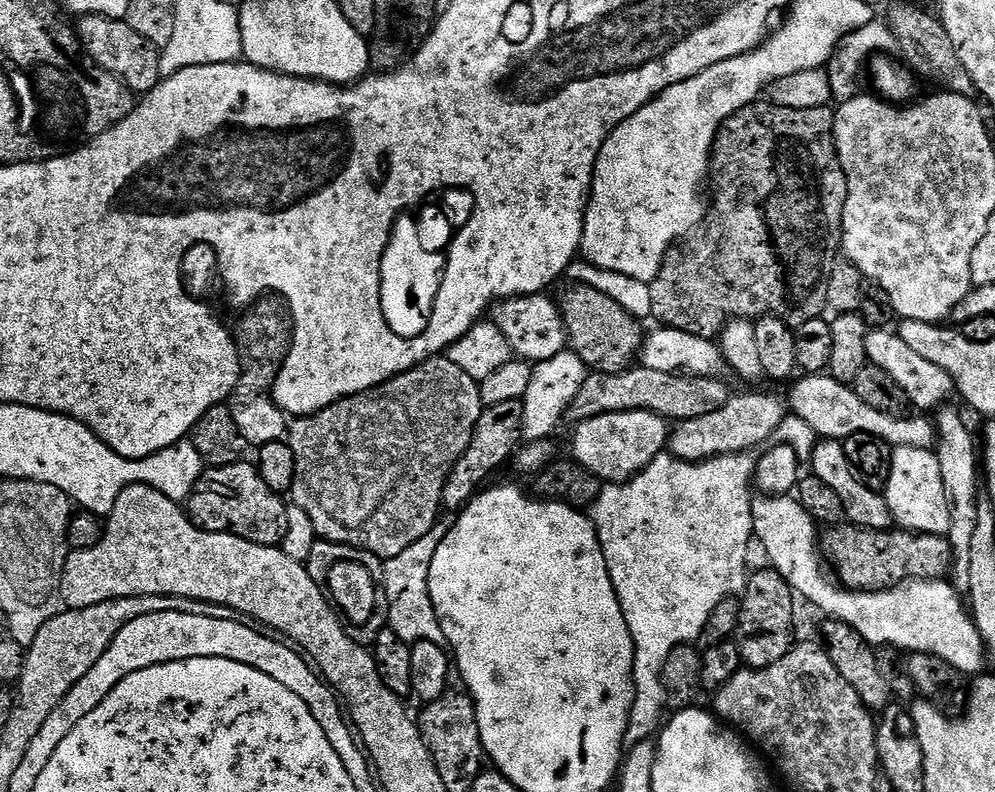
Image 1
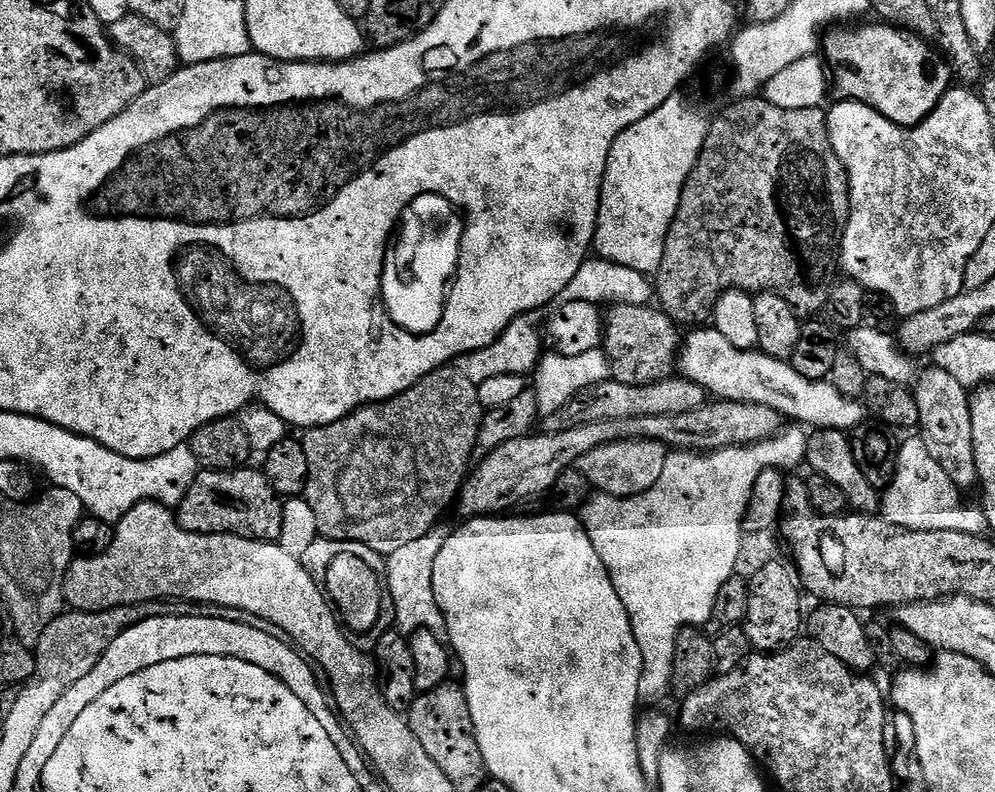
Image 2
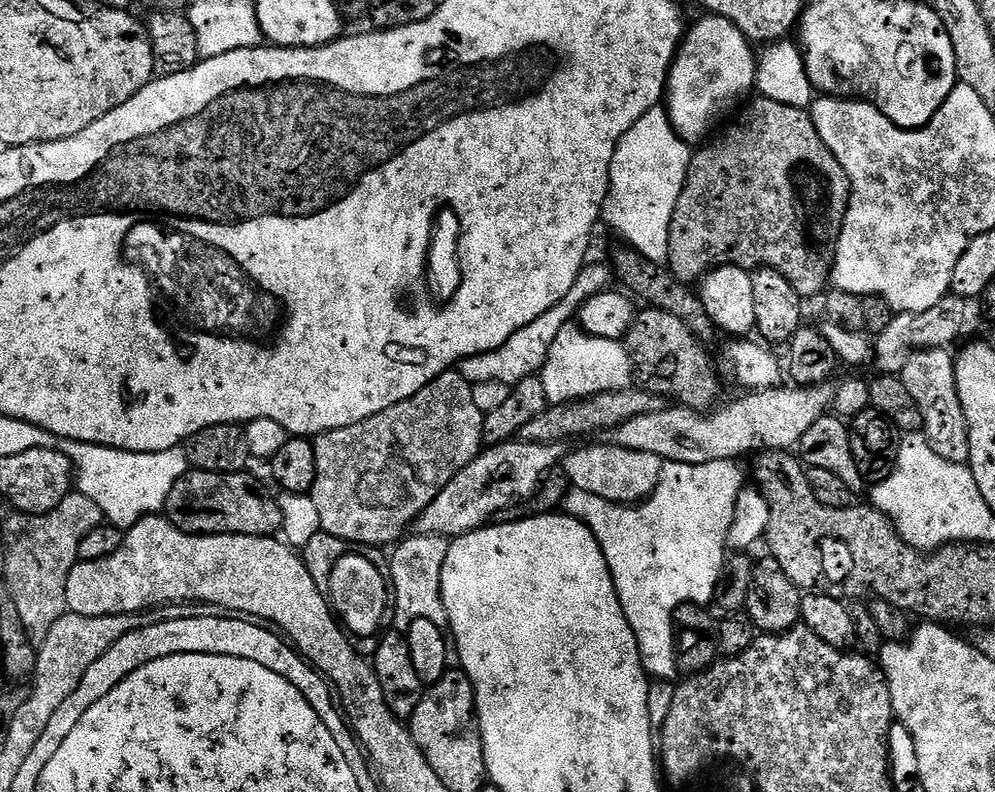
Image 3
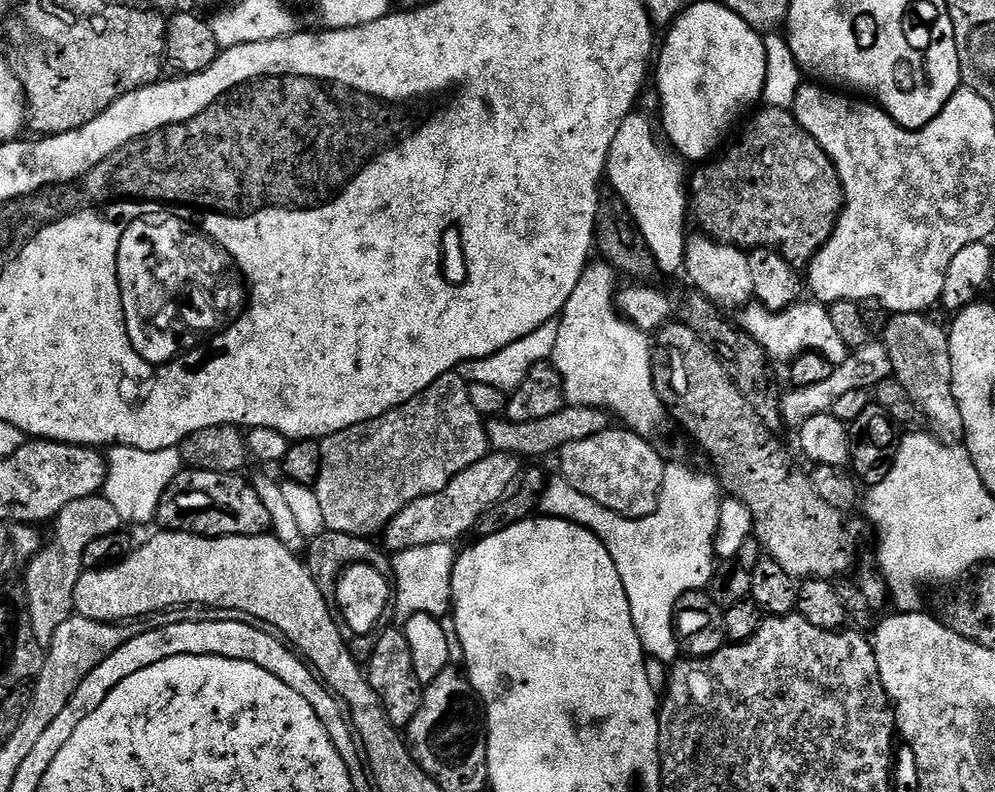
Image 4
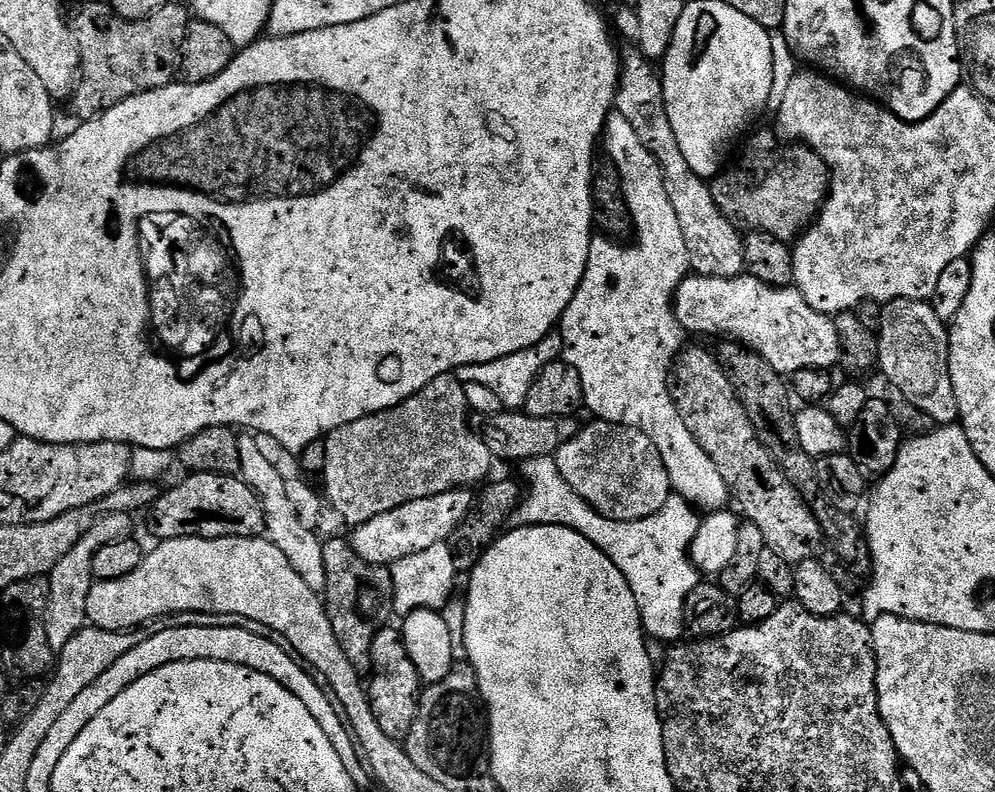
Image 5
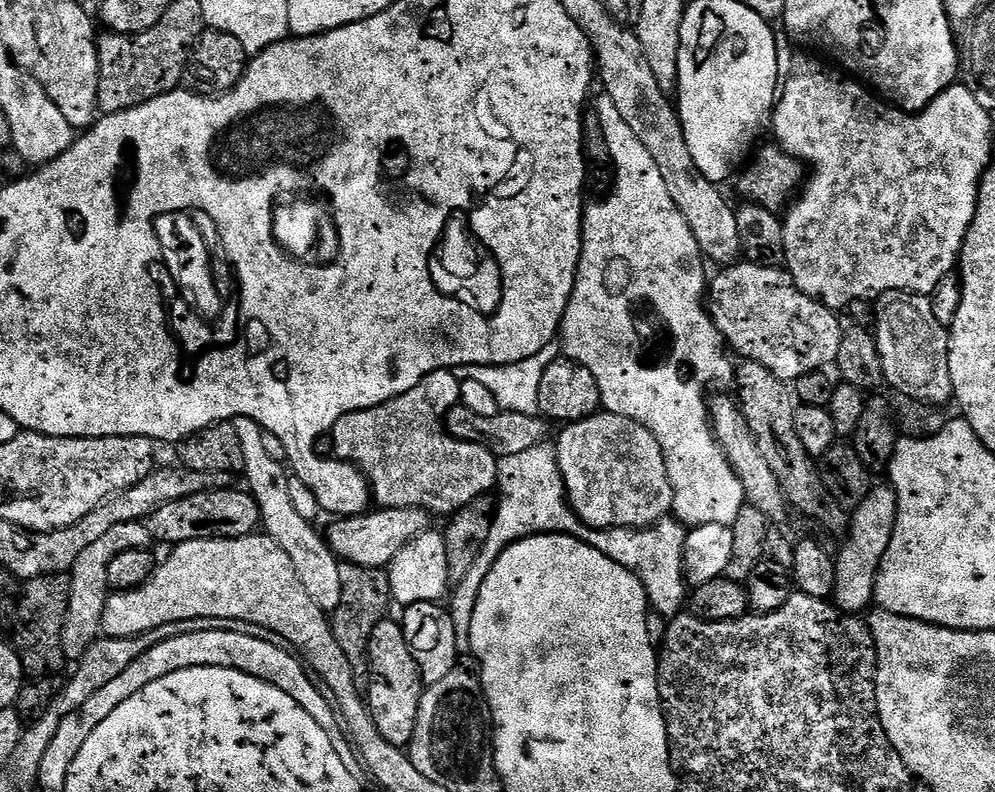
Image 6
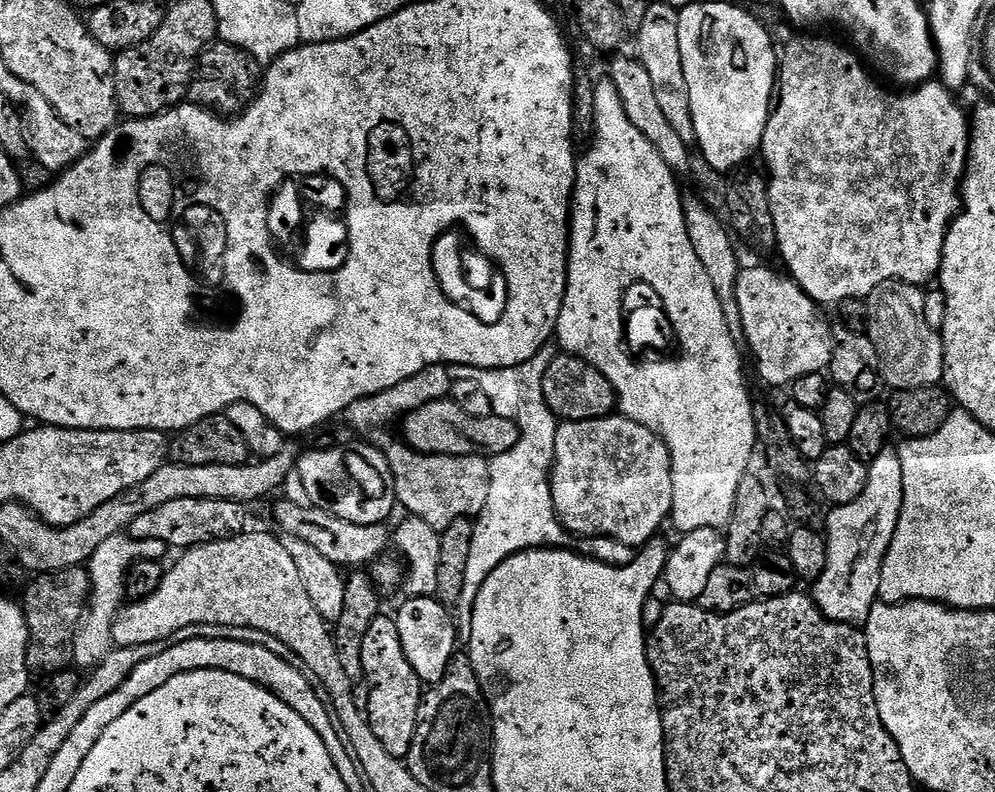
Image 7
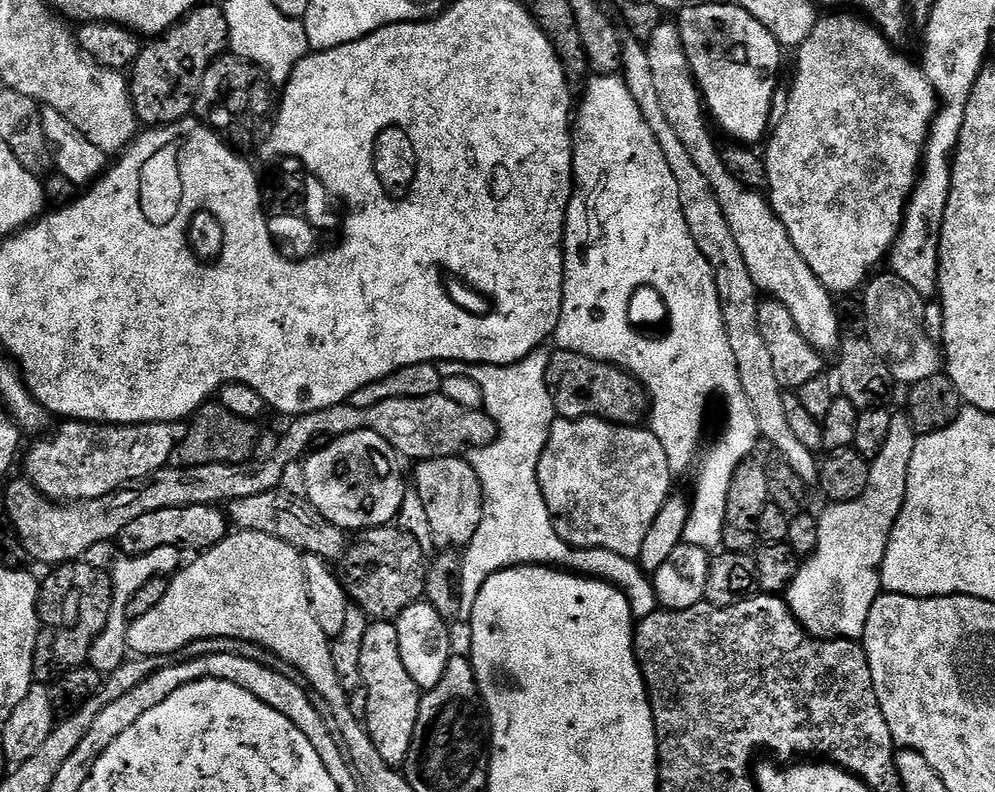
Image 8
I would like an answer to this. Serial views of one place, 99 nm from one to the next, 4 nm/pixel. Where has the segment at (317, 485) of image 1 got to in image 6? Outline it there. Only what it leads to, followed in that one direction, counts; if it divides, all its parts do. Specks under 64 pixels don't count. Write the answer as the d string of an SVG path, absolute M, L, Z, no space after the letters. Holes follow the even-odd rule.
M439 368L418 386L366 410L348 412L331 430L335 455L349 464L355 464L365 476L372 489L373 501L382 508L420 508L433 517L448 518L468 503L487 497L497 487L499 474L498 457L489 448L454 438L445 424L448 411L460 404L460 379L450 368Z

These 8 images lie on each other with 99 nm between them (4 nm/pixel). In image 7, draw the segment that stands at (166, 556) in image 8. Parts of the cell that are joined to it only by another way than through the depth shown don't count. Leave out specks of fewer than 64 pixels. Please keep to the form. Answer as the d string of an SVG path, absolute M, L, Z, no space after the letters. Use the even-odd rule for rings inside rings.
M121 534L114 538L106 538L98 550L87 562L86 571L92 591L88 594L88 606L84 613L83 620L80 621L80 628L74 638L74 650L72 651L72 664L80 670L91 670L106 658L106 654L112 651L112 623L122 605L125 603L124 580L128 576L135 564L143 560L165 559L164 555L169 555L170 549L166 542L154 542L153 540L139 540L127 534Z

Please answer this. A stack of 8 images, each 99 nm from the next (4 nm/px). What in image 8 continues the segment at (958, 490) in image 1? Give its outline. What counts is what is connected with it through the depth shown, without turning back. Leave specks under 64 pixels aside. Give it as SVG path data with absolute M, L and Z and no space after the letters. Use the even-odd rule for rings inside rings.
M895 274L873 275L863 285L864 329L863 335L870 342L874 354L884 359L897 385L911 386L922 378L939 376L942 372L942 352L924 333L925 297L916 293L914 286Z

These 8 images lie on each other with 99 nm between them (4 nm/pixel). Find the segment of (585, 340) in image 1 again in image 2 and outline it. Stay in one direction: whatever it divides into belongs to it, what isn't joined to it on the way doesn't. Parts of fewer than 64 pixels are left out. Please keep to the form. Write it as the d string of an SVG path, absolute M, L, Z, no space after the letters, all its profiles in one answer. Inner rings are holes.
M613 304L607 309L603 321L602 352L607 359L611 379L626 386L646 386L665 380L677 371L682 336L676 333L676 321L659 307Z

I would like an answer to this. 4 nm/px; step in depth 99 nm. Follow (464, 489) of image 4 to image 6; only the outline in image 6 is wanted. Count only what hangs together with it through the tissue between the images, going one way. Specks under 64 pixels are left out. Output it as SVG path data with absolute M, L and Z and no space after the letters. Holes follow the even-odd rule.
M382 508L369 510L363 516L345 516L337 519L326 531L328 547L341 561L387 569L393 558L418 534L429 531L429 513L420 508Z

